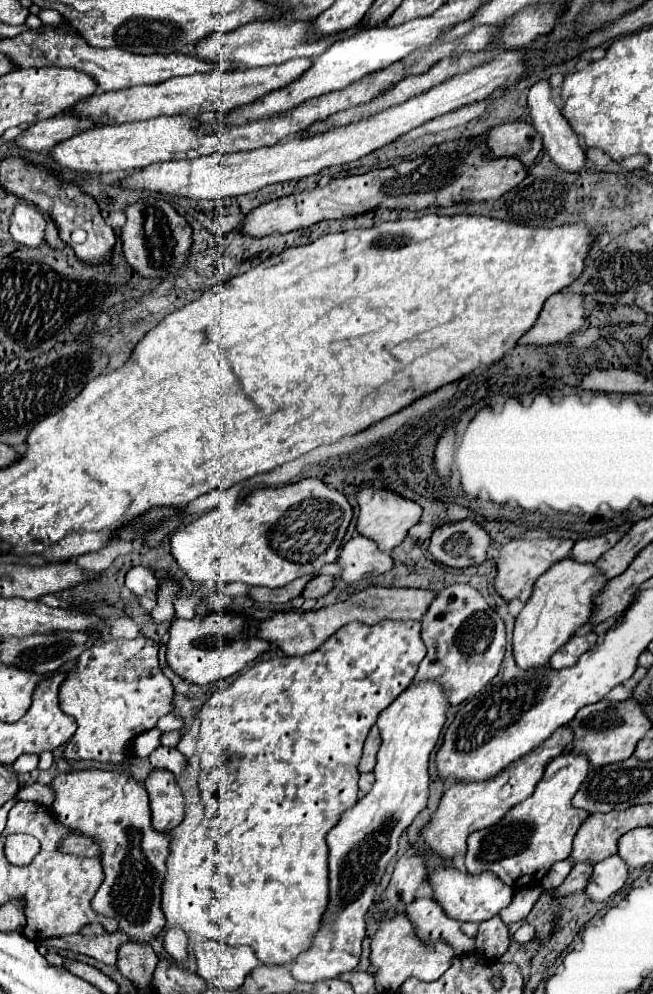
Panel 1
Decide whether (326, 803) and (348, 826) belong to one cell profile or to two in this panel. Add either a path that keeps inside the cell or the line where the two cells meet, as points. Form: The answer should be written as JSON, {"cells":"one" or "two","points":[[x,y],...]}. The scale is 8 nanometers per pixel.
{"cells":"two","points":[[329,904],[329,848],[326,836],[334,829],[334,826],[338,825],[342,814],[352,808],[359,799]]}

